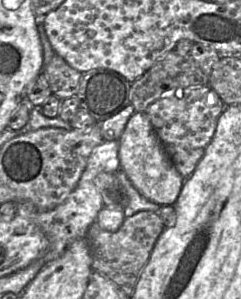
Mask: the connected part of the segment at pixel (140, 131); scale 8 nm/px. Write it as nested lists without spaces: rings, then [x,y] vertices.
[[[134,112],[118,141],[120,169],[126,173],[136,189],[145,198],[160,206],[174,205],[185,178],[181,176],[167,155],[148,115],[145,112]]]

